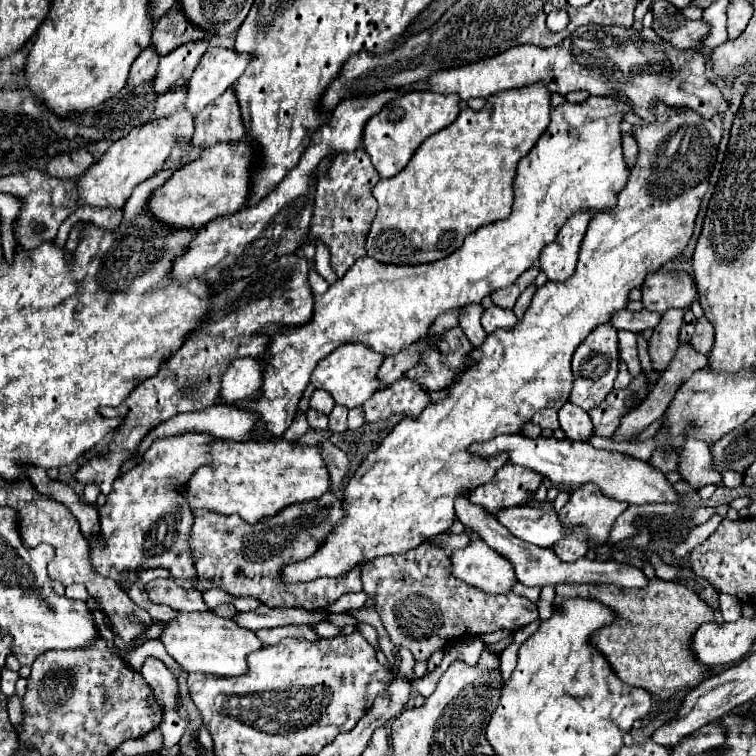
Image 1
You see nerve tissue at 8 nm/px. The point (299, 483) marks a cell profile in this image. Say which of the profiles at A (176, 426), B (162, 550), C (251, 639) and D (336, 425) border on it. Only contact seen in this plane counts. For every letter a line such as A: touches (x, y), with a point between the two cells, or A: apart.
A: touches (234, 440)
B: touches (195, 472)
C: apart
D: apart

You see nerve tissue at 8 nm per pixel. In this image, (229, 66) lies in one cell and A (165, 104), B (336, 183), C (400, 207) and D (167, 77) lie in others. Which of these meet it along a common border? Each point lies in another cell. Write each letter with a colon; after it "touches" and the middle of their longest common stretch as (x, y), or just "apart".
A: touches (185, 95)
B: apart
C: apart
D: touches (196, 65)

